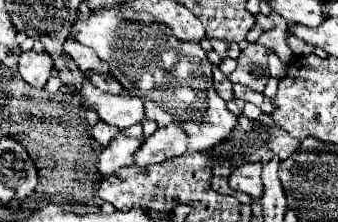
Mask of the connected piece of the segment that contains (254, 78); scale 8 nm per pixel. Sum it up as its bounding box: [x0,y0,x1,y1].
[228,44,268,92]

